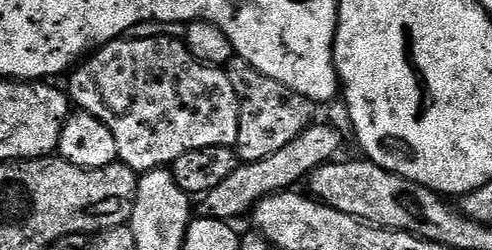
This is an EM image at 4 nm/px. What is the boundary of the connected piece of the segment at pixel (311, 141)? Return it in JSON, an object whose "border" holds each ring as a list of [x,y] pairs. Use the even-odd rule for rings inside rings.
{"border":[[[312,124],[307,130],[300,132],[300,136],[296,136],[296,140],[292,140],[292,144],[288,144],[288,148],[276,152],[276,156],[268,156],[268,160],[259,162],[239,164],[236,172],[232,172],[232,176],[228,176],[228,180],[224,180],[224,184],[212,188],[212,192],[208,192],[204,196],[205,213],[209,217],[223,220],[235,220],[234,218],[242,218],[245,214],[247,217],[254,207],[259,206],[265,198],[297,187],[294,185],[301,178],[302,181],[309,179],[312,171],[320,169],[327,162],[335,161],[341,155],[338,153],[342,150],[342,142],[344,142],[344,136],[336,127],[329,124],[323,124],[323,126]]]}

